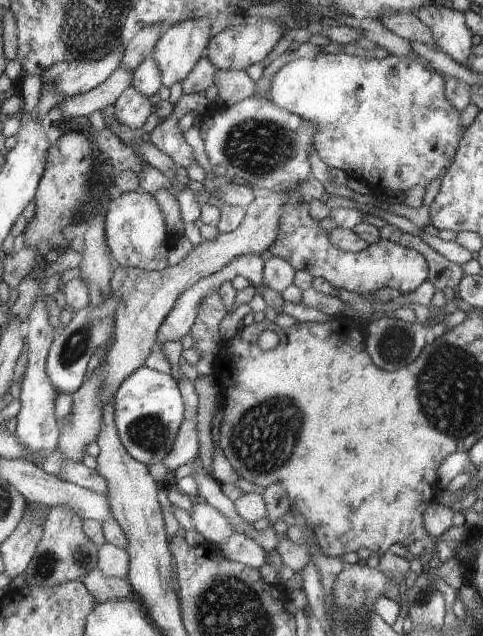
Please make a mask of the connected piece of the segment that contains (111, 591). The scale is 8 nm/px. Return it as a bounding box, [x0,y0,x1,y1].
[84,569,137,604]

